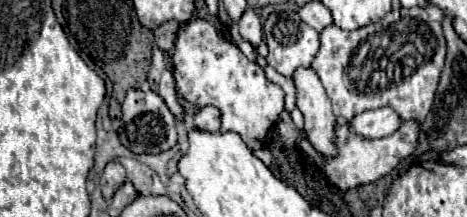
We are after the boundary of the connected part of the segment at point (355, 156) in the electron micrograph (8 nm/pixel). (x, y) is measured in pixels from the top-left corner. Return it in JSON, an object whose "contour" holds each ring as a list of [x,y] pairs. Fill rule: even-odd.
{"contour":[[[408,120],[394,134],[390,134],[386,138],[374,138],[374,140],[358,136],[350,128],[348,122],[336,124],[334,144],[336,144],[338,152],[332,158],[322,158],[324,162],[322,162],[322,166],[318,166],[318,170],[326,176],[326,180],[330,184],[334,184],[336,188],[340,188],[342,192],[354,190],[358,186],[376,182],[378,178],[382,178],[388,172],[392,172],[404,158],[412,156],[416,152],[416,146],[418,146],[418,134],[420,134],[420,124],[416,120]]]}

